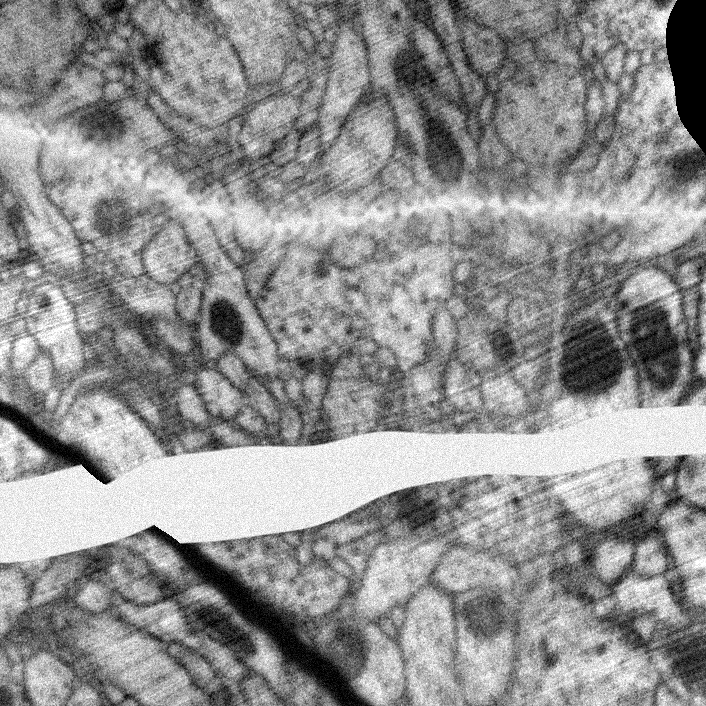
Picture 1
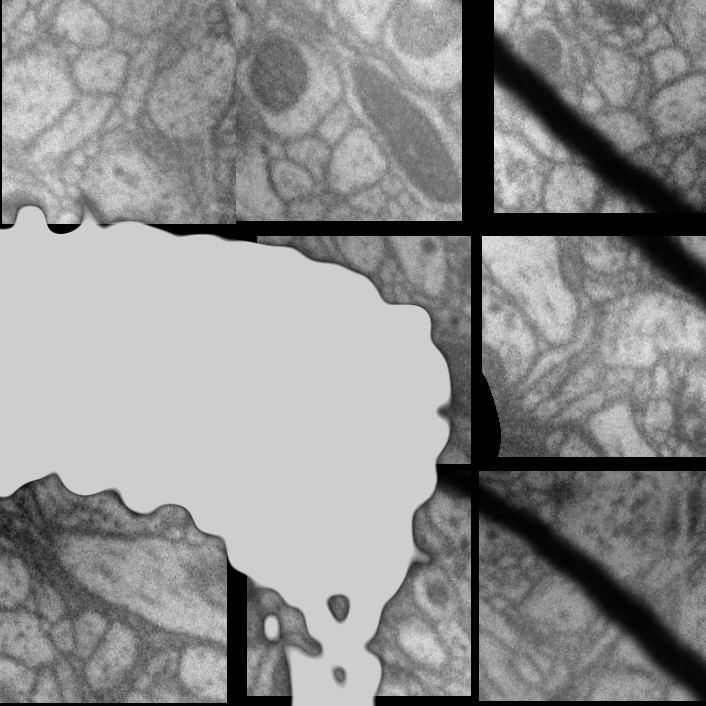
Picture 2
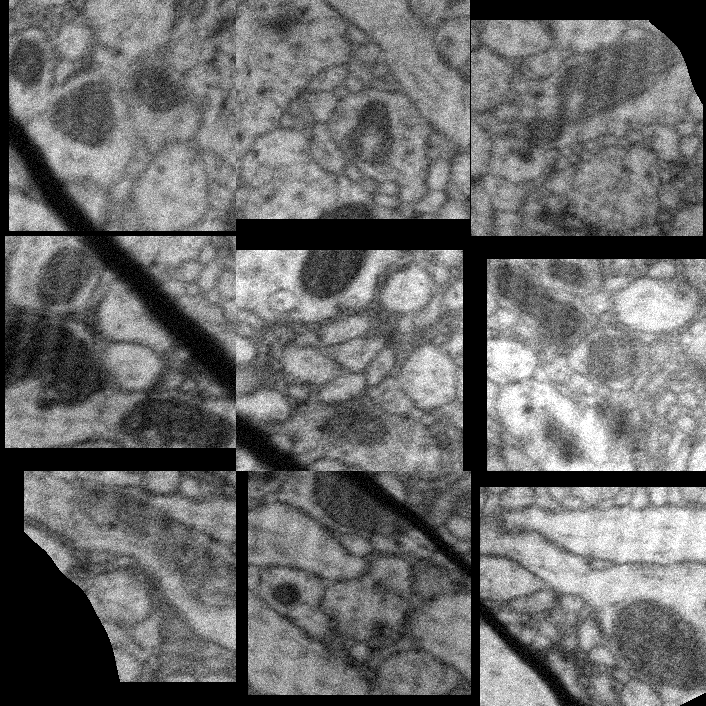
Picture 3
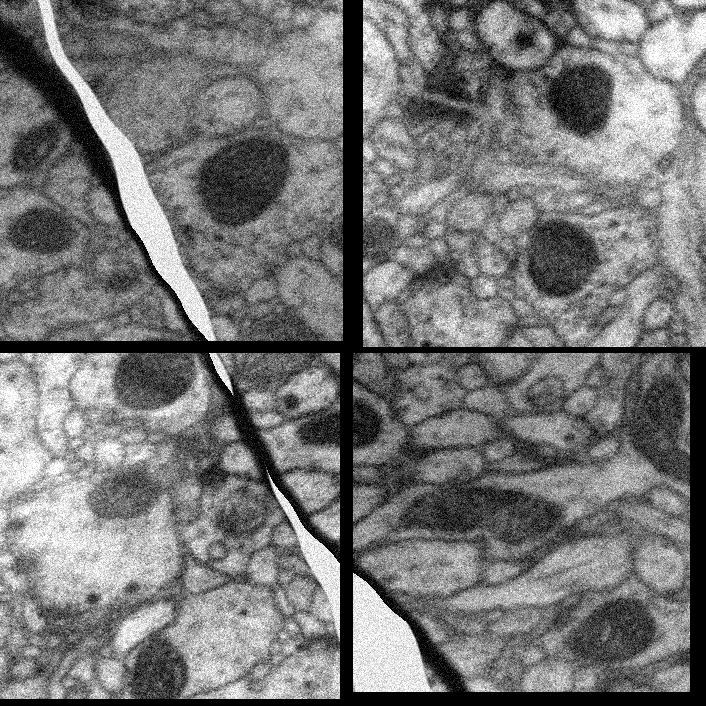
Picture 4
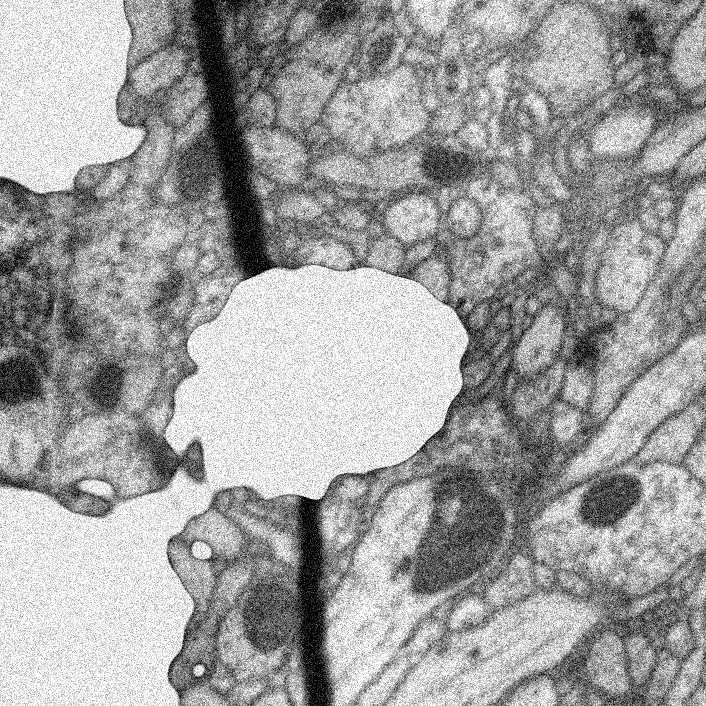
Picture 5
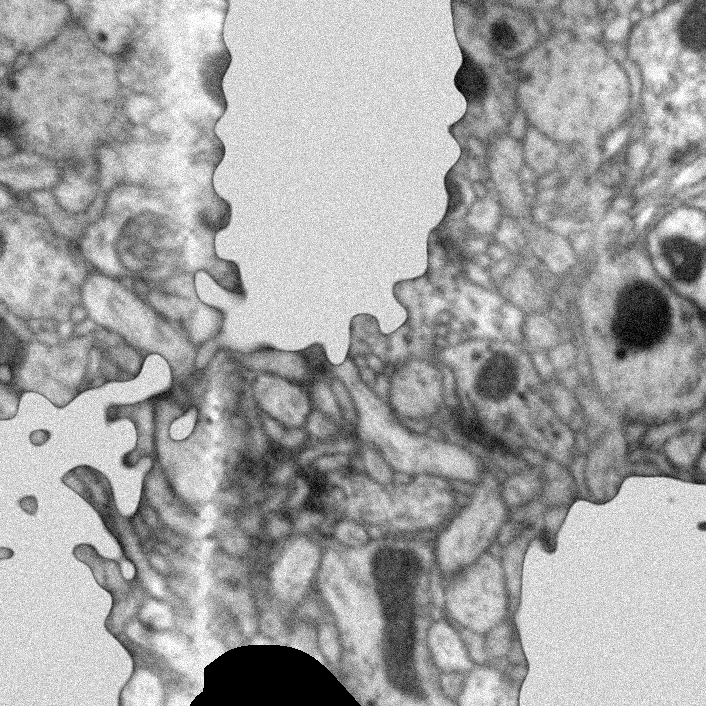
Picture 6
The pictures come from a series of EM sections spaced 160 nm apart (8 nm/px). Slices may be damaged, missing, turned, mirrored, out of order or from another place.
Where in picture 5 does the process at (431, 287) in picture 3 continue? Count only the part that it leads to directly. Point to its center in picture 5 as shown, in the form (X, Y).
(326, 260)

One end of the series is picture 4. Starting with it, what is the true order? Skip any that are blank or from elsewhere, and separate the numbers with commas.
4, 6, 1, 5, 2, 3

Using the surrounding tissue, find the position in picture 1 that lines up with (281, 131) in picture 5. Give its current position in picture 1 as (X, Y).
(276, 87)

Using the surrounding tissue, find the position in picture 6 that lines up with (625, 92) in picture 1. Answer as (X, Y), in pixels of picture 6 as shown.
(649, 39)

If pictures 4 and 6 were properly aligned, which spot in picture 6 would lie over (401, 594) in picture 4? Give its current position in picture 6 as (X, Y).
(143, 418)

